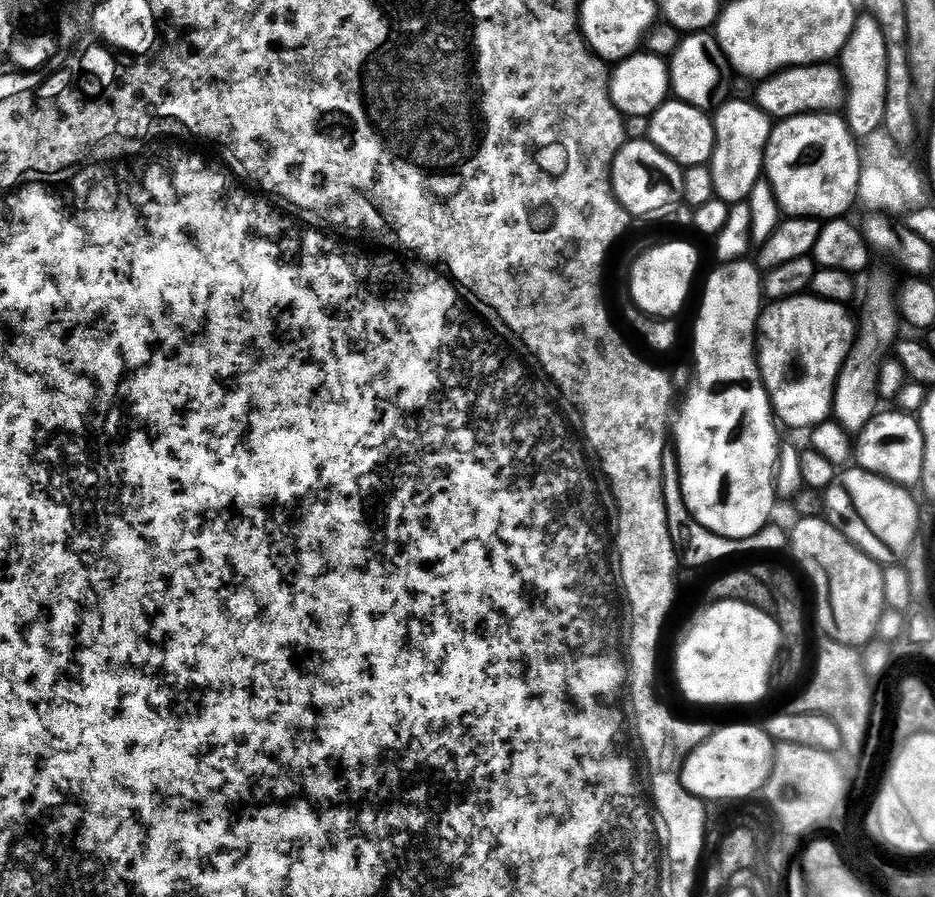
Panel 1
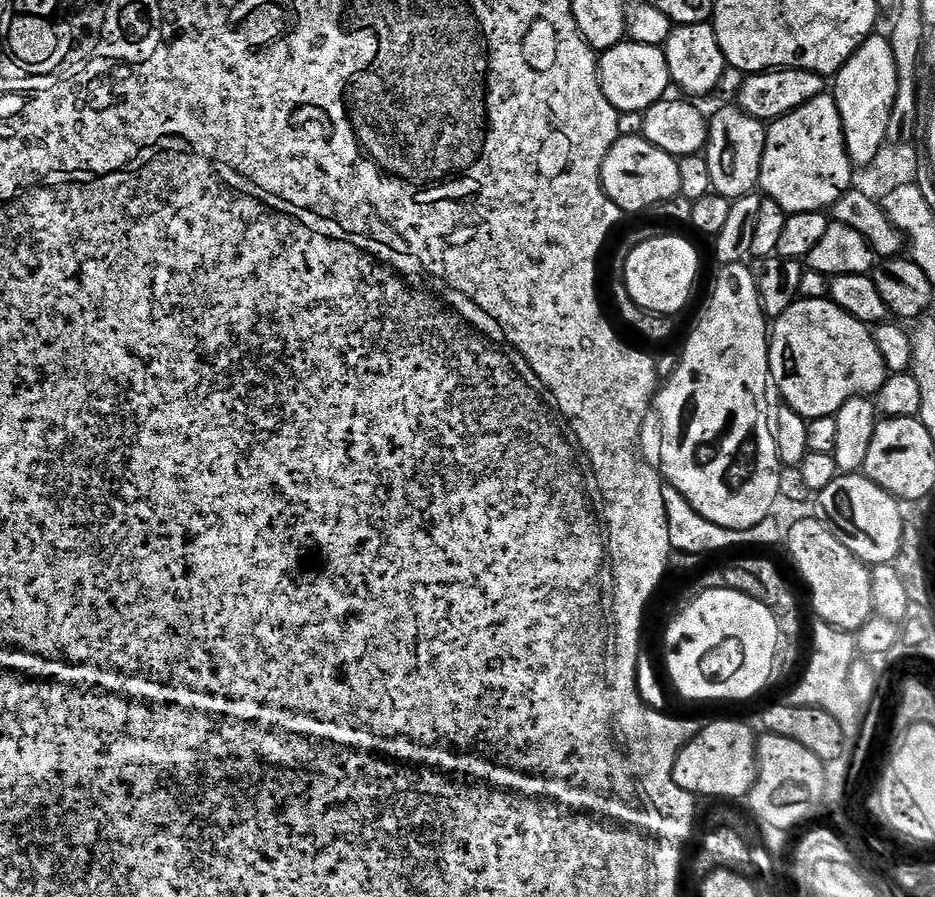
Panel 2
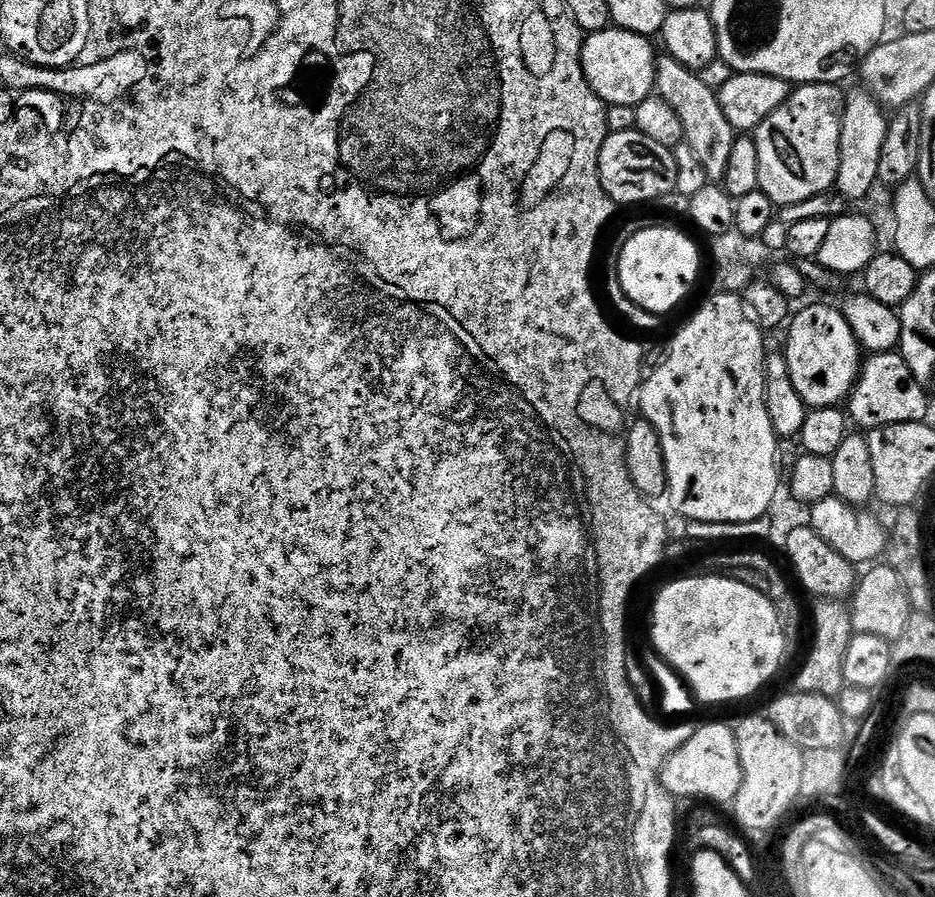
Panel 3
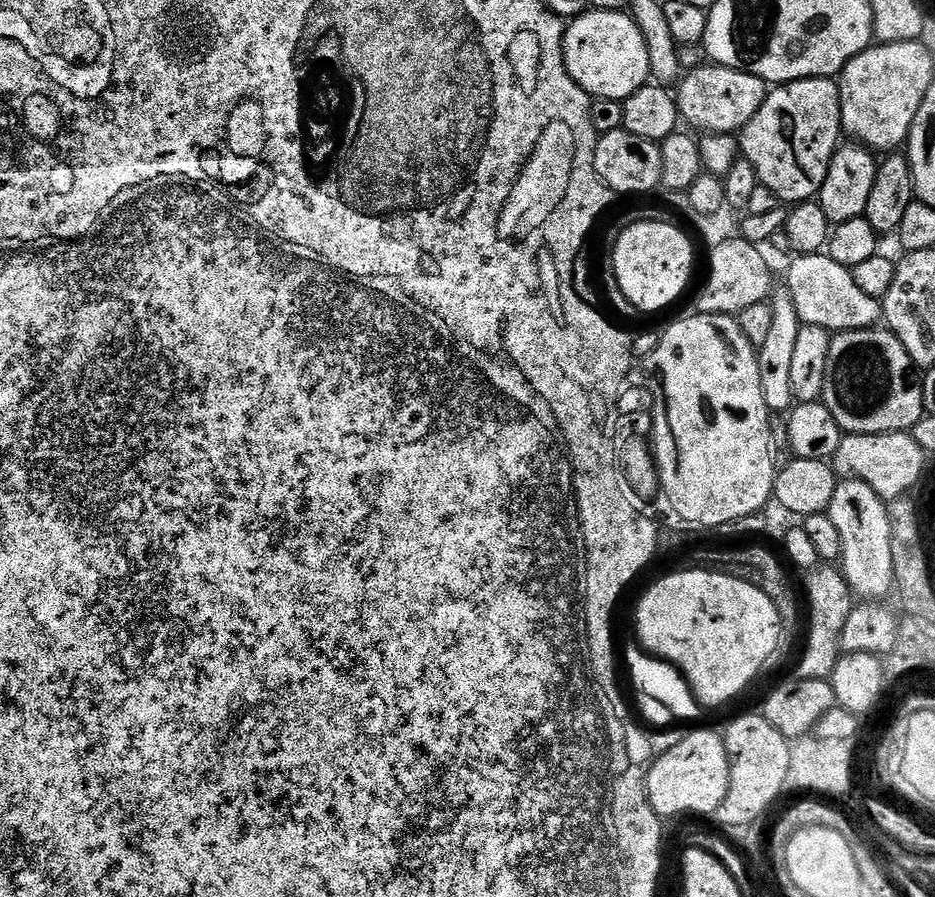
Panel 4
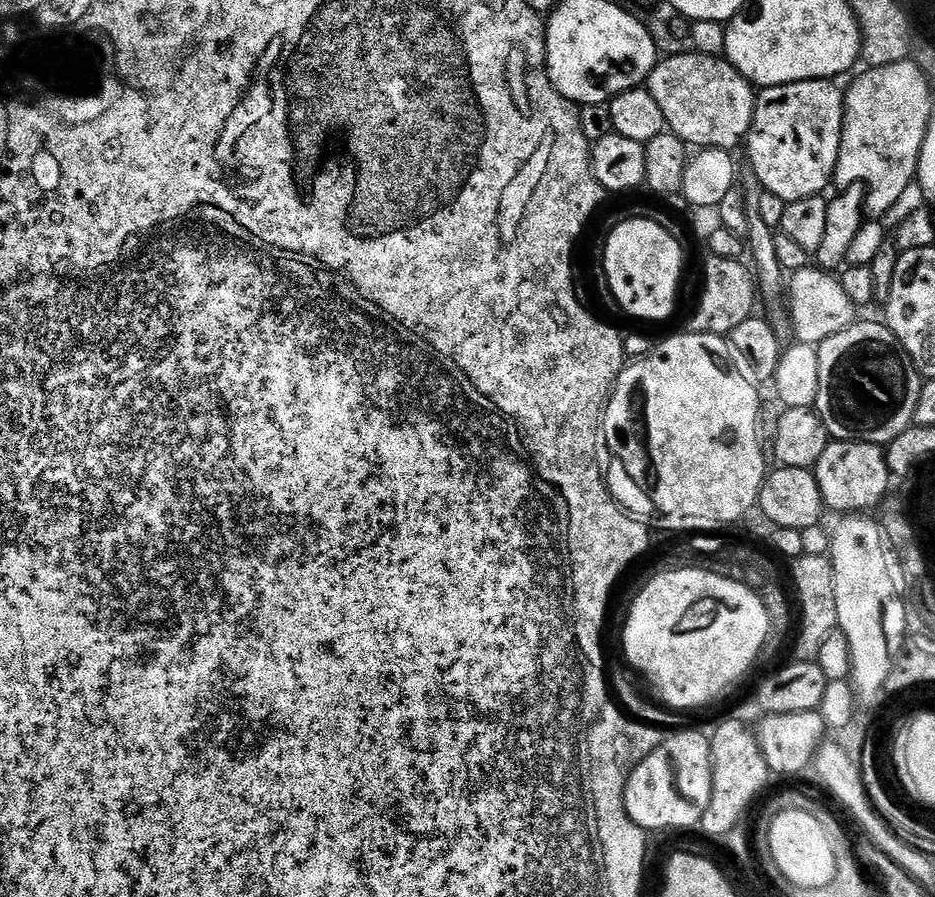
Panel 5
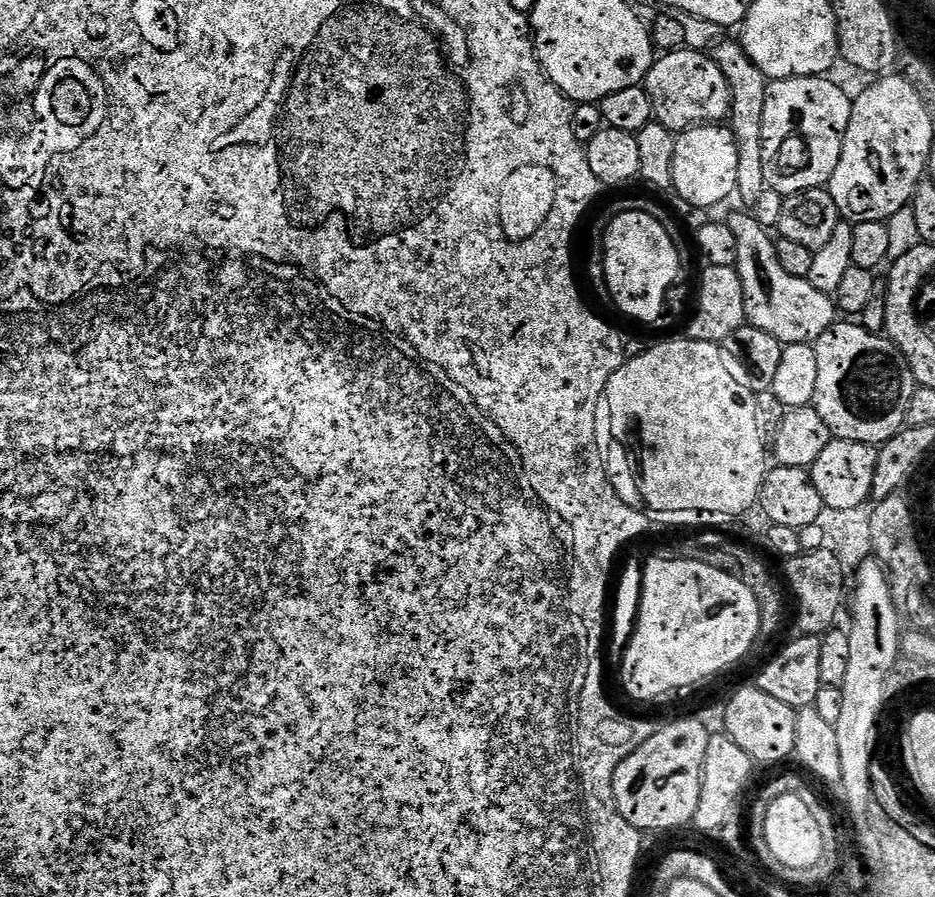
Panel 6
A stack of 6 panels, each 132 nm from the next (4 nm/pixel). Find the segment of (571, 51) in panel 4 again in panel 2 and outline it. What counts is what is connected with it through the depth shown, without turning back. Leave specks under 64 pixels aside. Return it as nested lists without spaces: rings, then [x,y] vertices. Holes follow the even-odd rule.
[[[625,42],[607,49],[599,57],[600,85],[606,98],[616,107],[617,112],[643,114],[650,106],[669,95],[672,75],[664,57],[663,47]]]

